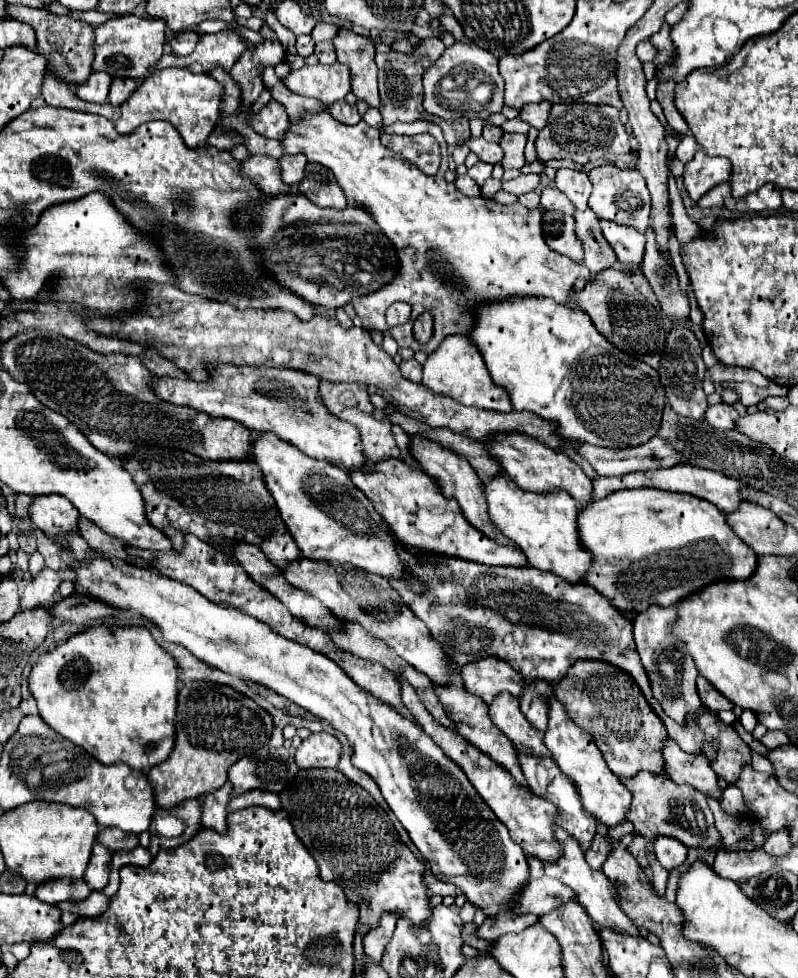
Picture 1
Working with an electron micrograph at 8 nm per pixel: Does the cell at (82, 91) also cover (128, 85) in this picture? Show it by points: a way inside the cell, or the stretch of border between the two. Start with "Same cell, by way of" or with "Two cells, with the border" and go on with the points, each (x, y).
Two cells, with the border (108, 103), (109, 91), (110, 86), (113, 82), (113, 78)

